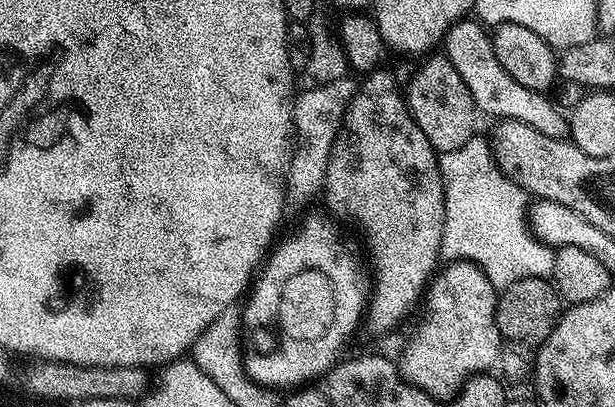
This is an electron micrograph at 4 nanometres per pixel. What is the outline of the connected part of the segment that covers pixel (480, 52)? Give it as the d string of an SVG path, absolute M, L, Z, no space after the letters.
M463 20L456 23L448 31L444 39L444 57L460 72L460 77L464 79L464 84L468 84L468 92L472 92L472 100L479 111L491 114L497 120L509 120L528 124L528 128L536 128L549 138L565 139L570 132L570 123L567 115L562 114L554 107L554 102L541 90L524 88L524 84L519 84L517 80L512 80L508 72L496 60L494 43L487 27L481 21Z

